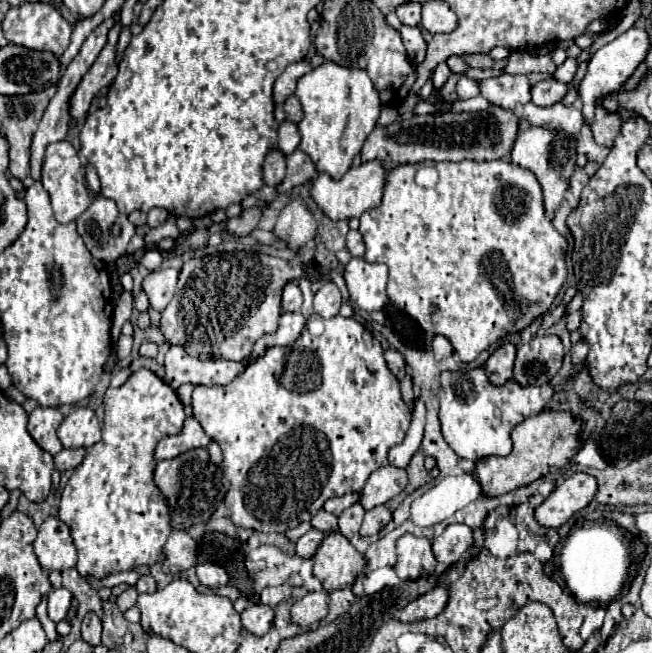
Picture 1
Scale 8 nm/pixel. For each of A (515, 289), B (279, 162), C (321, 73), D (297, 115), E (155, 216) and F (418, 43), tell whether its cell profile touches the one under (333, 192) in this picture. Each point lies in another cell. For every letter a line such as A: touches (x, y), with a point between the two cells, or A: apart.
A: touches (382, 193)
B: apart
C: touches (332, 176)
D: apart
E: apart
F: apart

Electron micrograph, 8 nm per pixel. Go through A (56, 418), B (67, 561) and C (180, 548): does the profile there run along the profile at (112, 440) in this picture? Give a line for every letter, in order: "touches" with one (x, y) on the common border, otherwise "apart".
A: apart
B: touches (71, 538)
C: touches (164, 544)

